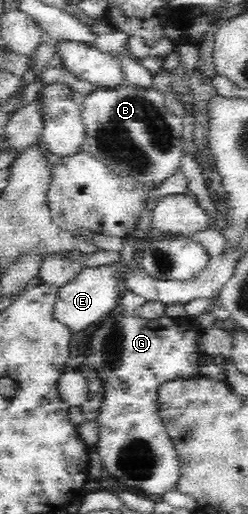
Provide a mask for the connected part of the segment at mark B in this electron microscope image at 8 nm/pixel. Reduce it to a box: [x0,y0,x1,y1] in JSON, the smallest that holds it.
[80,86,183,197]

